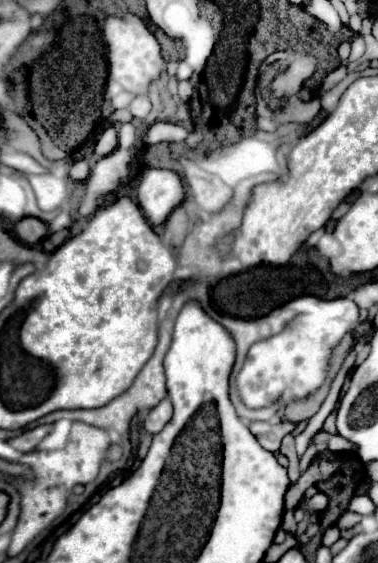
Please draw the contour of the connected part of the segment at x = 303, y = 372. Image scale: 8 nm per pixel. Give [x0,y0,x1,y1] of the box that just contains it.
[237,298,359,408]

